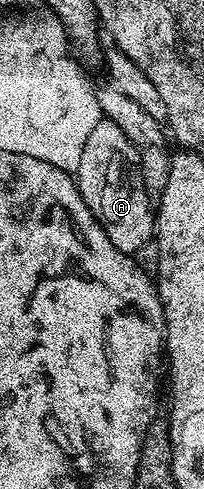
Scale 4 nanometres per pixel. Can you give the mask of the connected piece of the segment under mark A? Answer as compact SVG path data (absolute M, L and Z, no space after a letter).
M101 117L94 132L82 148L82 160L74 172L76 186L82 200L98 220L98 224L110 236L110 244L124 254L135 255L154 238L154 206L142 184L142 168L134 144L126 140L126 132L110 119Z

